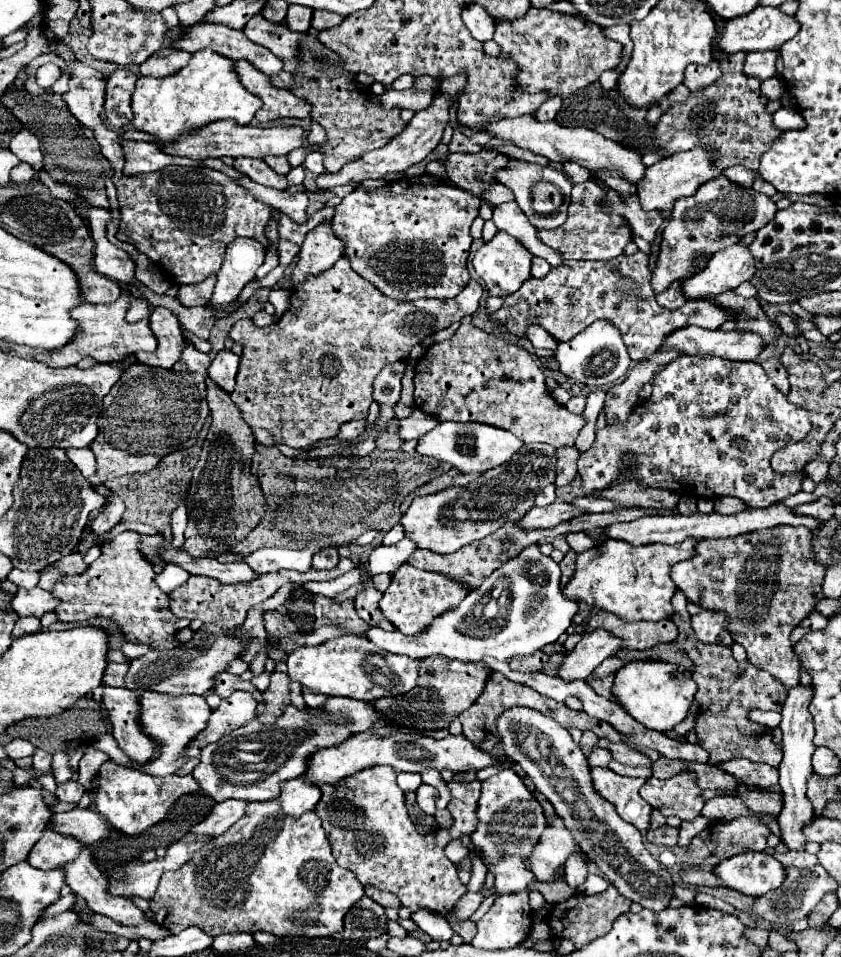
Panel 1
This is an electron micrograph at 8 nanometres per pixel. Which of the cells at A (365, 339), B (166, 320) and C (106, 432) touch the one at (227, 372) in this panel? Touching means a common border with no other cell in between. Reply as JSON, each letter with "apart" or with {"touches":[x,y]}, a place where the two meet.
{"A":{"touches":[236,375]},"B":"apart","C":{"touches":[208,368]}}

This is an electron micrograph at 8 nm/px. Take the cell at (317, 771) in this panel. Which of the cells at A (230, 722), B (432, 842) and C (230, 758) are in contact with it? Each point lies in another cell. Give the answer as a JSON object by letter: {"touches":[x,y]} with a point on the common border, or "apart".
{"A":"apart","B":{"touches":[359,771]},"C":{"touches":[344,740]}}

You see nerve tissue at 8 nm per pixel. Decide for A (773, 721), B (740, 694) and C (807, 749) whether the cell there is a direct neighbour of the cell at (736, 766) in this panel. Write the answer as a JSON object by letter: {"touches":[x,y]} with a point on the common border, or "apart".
{"A":"apart","B":{"touches":[749,760]},"C":{"touches":[778,778]}}

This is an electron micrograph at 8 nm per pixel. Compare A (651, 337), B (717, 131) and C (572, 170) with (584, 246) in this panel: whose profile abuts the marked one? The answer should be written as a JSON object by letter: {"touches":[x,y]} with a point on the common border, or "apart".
{"A":{"touches":[586,260]},"B":"apart","C":{"touches":[581,182]}}

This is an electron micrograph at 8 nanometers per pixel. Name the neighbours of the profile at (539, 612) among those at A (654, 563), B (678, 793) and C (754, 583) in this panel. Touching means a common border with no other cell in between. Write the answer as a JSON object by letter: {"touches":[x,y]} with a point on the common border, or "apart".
{"A":{"touches":[567,597]},"B":"apart","C":"apart"}

